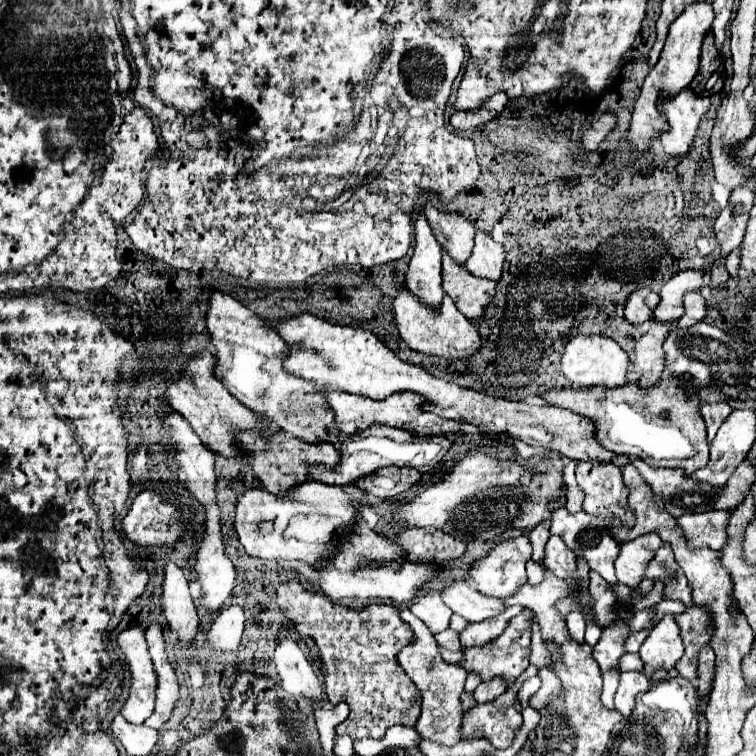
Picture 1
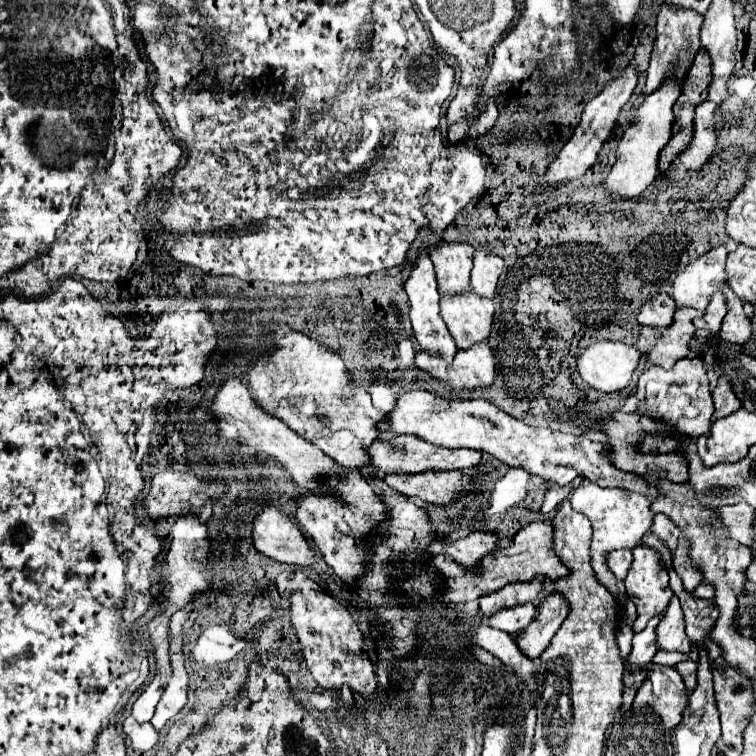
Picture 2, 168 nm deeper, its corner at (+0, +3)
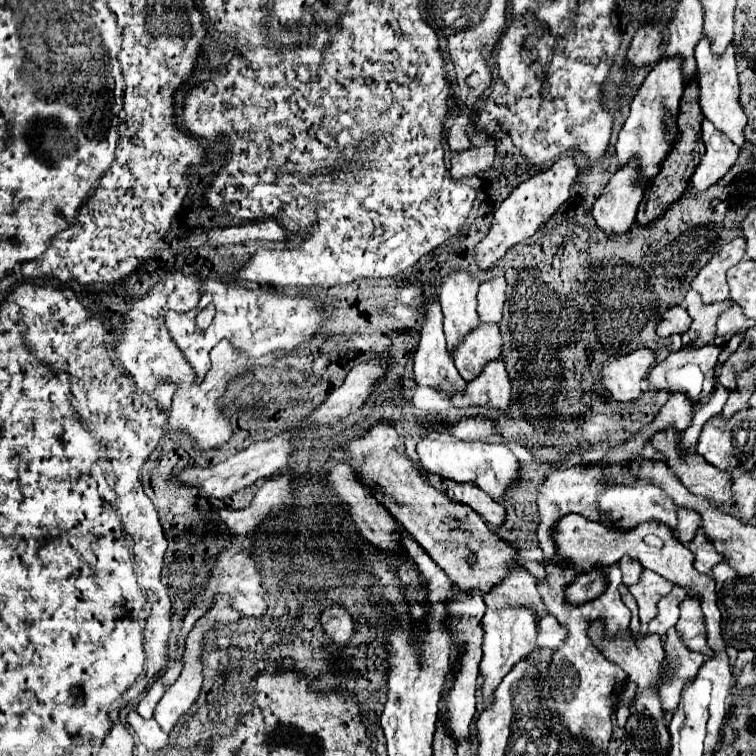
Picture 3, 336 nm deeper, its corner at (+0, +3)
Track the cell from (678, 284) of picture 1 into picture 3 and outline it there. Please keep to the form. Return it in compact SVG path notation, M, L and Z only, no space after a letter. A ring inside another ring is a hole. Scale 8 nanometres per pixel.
M742 237L732 239L726 243L700 271L698 277L690 283L690 289L698 291L702 301L706 303L716 303L716 301L726 301L728 295L728 283L726 283L726 271L736 265L740 259L744 259L744 249L746 243Z

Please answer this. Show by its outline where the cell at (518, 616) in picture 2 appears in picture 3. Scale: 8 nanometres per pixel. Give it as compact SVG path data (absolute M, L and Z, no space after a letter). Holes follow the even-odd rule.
M546 615L542 617L542 621L536 623L536 647L548 647L548 649L556 649L564 637L566 637L566 629L562 629L556 621L556 617Z

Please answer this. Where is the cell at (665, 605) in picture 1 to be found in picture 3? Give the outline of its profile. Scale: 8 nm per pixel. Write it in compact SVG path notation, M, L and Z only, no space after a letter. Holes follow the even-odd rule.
M720 563L720 565L716 565L716 567L712 569L712 577L716 579L716 589L720 589L720 587L724 585L724 581L730 579L730 577L734 577L734 575L736 575L736 571L730 569L728 563Z

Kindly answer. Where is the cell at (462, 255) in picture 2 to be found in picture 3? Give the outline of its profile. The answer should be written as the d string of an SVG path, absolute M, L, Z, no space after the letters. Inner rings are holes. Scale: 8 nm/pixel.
M458 269L442 277L440 305L444 313L444 333L450 351L480 321L476 313L476 293L478 281L470 271Z

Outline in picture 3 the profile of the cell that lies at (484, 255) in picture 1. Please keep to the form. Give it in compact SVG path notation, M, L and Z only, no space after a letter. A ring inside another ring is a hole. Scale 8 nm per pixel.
M492 277L480 283L478 291L478 315L484 323L498 323L502 319L502 305L506 301L504 277Z

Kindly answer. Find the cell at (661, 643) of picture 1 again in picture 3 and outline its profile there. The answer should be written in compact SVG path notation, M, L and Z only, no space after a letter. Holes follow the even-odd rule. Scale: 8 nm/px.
M684 599L680 603L680 619L676 623L676 631L682 643L704 657L710 657L710 649L706 645L706 631L704 631L704 615L700 611L698 599Z

